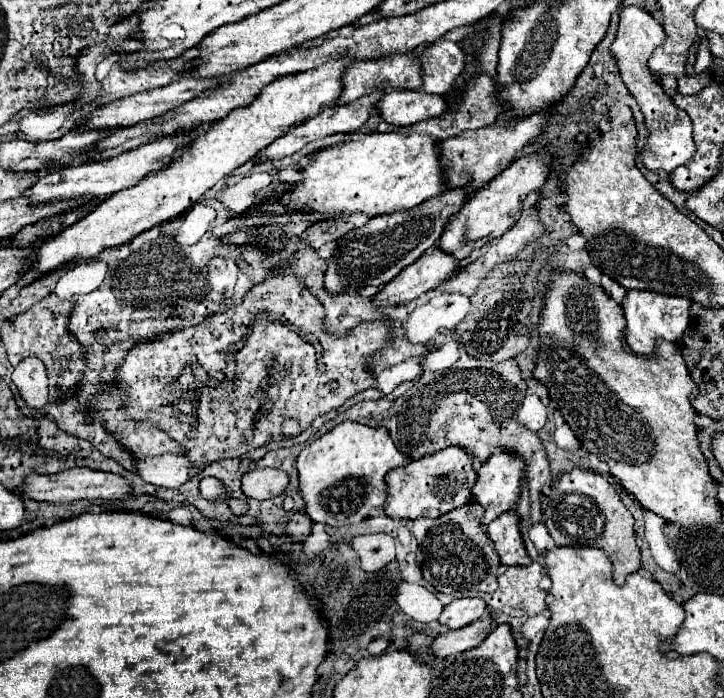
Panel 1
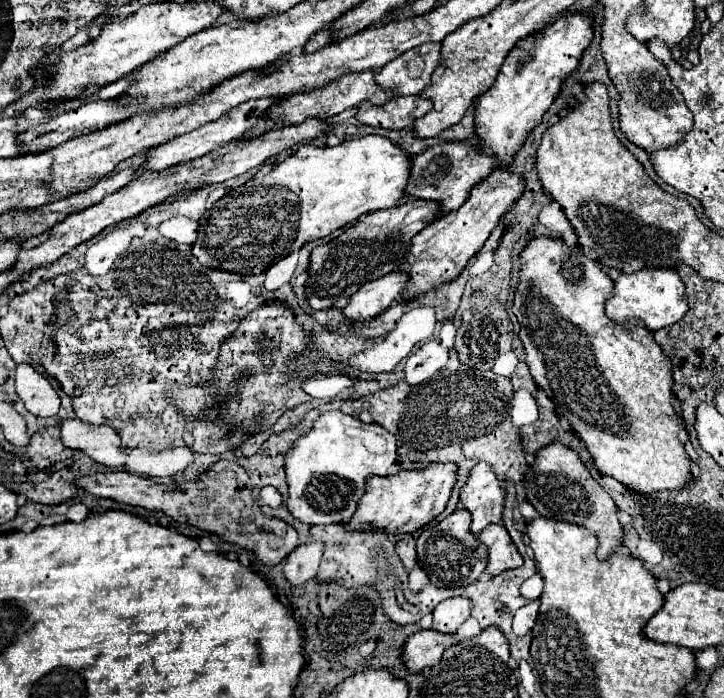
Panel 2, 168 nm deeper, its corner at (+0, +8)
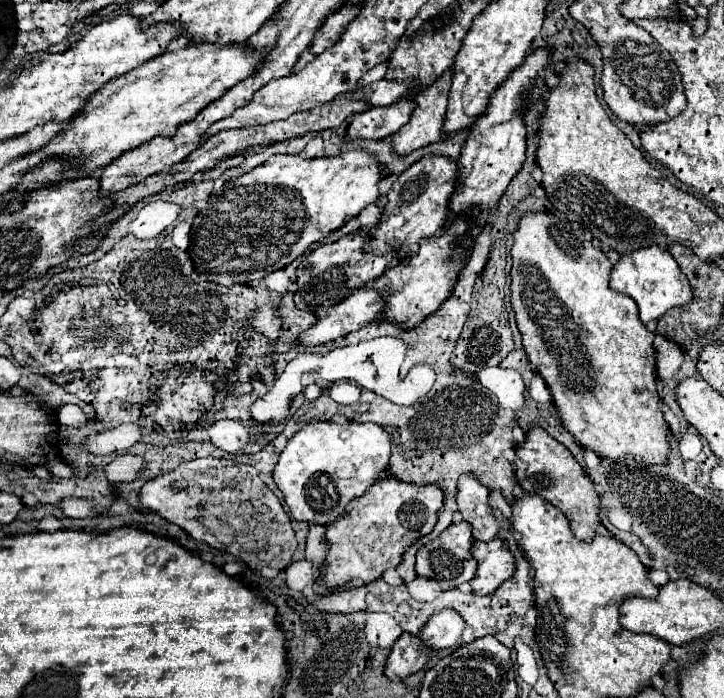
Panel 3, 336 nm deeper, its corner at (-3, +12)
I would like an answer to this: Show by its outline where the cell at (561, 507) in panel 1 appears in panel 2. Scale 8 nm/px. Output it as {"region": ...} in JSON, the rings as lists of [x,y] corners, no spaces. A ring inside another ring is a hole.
{"region":[[[559,442],[539,450],[535,464],[525,474],[525,486],[527,486],[527,500],[535,506],[535,510],[541,516],[571,522],[595,532],[599,540],[597,548],[599,560],[607,560],[617,550],[617,546],[621,546],[623,526],[617,518],[617,506],[611,500],[611,496],[601,488],[601,484],[595,482],[595,478],[591,476],[591,472],[581,462],[575,450]]]}

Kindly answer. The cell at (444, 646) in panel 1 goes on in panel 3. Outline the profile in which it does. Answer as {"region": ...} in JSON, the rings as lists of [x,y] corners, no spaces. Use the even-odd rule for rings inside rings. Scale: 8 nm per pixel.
{"region":[[[402,634],[386,658],[384,676],[390,680],[402,680],[426,668],[428,660],[430,660],[430,650],[422,642],[418,642],[418,636]]]}

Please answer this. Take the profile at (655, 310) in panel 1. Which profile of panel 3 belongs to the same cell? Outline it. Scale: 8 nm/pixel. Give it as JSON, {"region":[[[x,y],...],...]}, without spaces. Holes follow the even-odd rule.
{"region":[[[658,244],[644,246],[644,248],[622,254],[618,264],[612,268],[610,288],[616,292],[630,294],[630,298],[638,304],[642,324],[648,324],[660,318],[674,306],[684,306],[686,302],[690,302],[690,284],[686,276],[682,274],[672,254]]]}

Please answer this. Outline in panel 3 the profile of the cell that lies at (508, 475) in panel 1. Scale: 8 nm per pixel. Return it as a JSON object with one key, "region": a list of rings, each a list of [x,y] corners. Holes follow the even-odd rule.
{"region":[[[472,474],[458,480],[456,504],[460,518],[472,526],[472,538],[490,542],[498,532],[498,522],[488,506],[490,490],[482,486]]]}

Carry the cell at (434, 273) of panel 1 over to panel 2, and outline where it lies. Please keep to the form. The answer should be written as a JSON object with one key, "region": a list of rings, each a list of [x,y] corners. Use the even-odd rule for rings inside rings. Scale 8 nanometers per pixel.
{"region":[[[391,272],[379,280],[371,280],[359,288],[357,294],[351,296],[351,302],[345,306],[345,316],[351,322],[359,322],[369,316],[377,316],[385,312],[391,304],[401,300],[401,292],[409,284],[407,272]]]}

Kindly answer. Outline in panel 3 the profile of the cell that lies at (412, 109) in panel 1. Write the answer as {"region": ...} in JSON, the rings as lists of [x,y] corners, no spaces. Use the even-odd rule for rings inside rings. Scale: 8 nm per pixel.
{"region":[[[398,100],[386,108],[370,108],[362,114],[356,114],[348,126],[346,140],[384,140],[396,134],[416,108],[414,100]]]}

